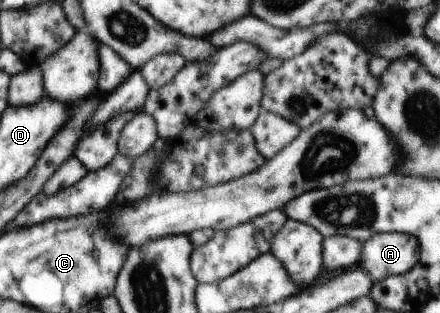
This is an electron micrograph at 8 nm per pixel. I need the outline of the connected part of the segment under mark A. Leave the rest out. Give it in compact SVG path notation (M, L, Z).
M406 232L375 233L370 239L363 241L363 249L360 260L356 265L362 268L366 274L370 274L372 282L382 282L390 276L406 274L416 265L416 260L420 258L420 246L418 239Z

